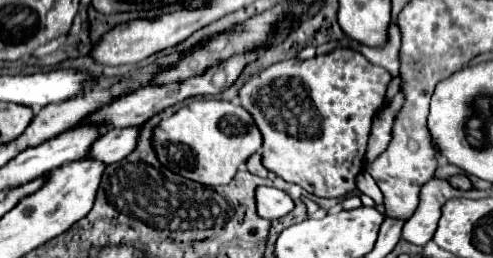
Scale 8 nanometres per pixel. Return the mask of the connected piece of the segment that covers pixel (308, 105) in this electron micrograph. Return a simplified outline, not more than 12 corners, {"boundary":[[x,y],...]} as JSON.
{"boundary":[[337,47],[239,99],[263,165],[317,197],[355,189],[391,79]]}

